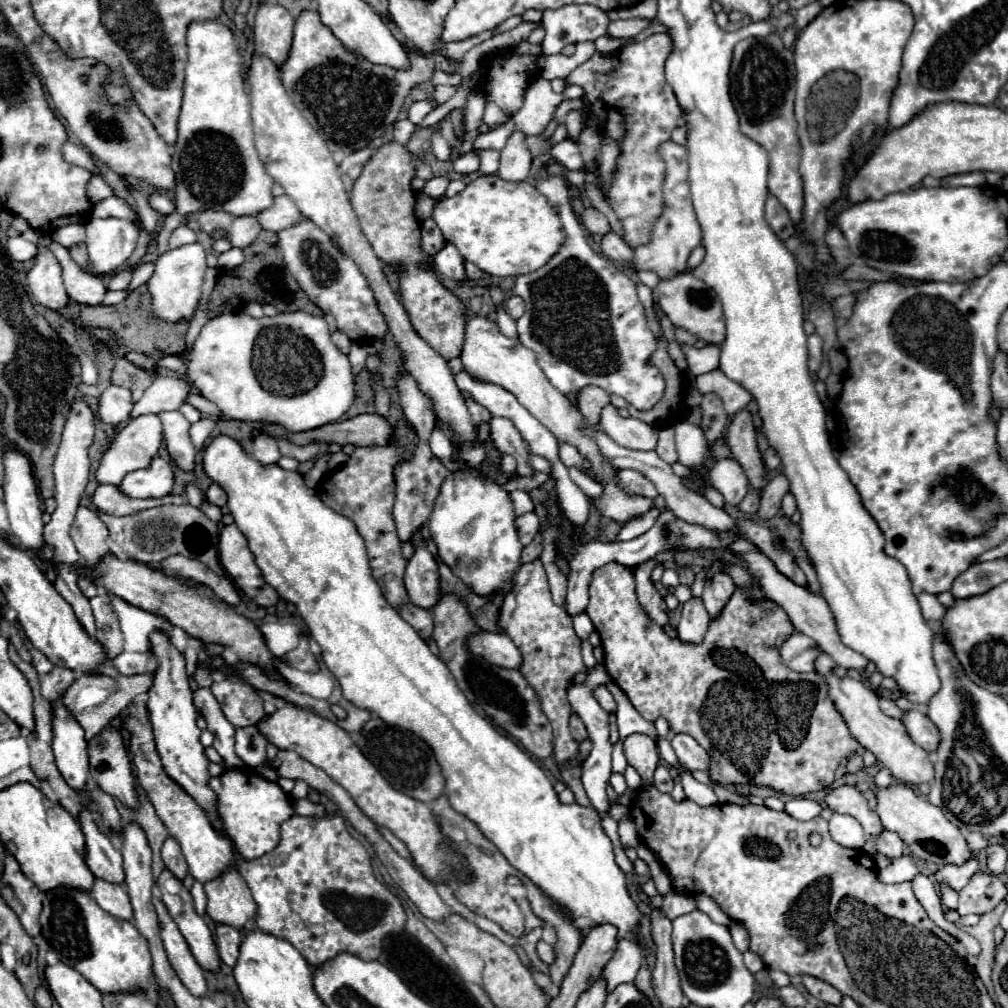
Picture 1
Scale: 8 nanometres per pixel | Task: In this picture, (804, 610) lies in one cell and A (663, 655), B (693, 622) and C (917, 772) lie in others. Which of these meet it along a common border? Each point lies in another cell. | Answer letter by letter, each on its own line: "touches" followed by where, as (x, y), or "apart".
A: touches (783, 610)
B: apart
C: touches (834, 660)

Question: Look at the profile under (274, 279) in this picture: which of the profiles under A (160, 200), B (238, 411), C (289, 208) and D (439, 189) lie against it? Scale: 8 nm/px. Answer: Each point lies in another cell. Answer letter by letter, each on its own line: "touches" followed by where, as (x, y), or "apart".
A: apart
B: touches (304, 311)
C: touches (269, 230)
D: apart

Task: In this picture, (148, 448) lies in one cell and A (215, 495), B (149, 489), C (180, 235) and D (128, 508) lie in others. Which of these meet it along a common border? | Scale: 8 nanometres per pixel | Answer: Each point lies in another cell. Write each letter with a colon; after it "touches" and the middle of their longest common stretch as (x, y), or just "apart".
A: apart
B: touches (136, 470)
C: apart
D: touches (109, 483)

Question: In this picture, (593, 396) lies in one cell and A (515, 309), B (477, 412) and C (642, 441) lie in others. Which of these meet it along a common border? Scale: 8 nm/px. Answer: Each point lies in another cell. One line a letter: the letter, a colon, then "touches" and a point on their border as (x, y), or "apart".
A: apart
B: apart
C: touches (600, 414)

